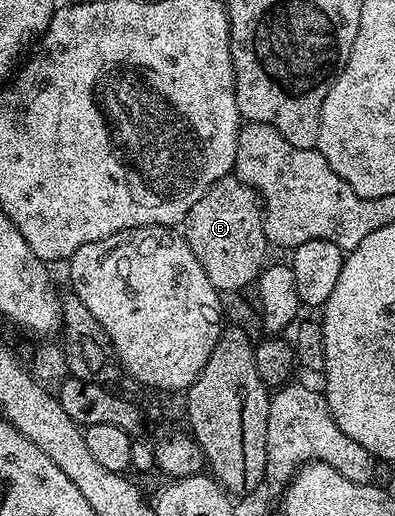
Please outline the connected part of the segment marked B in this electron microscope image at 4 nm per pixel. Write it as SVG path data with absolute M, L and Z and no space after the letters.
M235 173L215 182L206 196L190 208L182 223L182 233L190 244L190 252L194 252L198 264L202 264L202 272L210 276L210 284L218 291L243 291L251 287L266 265L264 257L270 251L270 243L264 231L260 195Z

